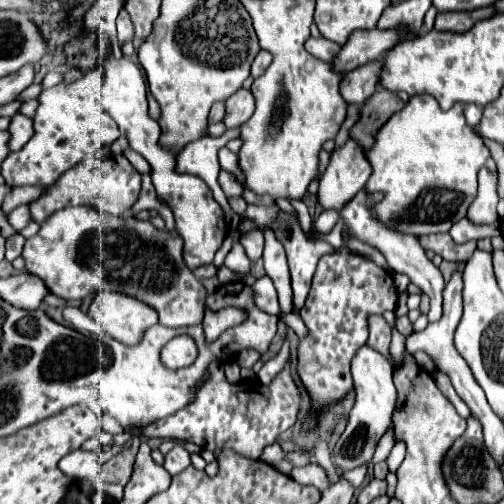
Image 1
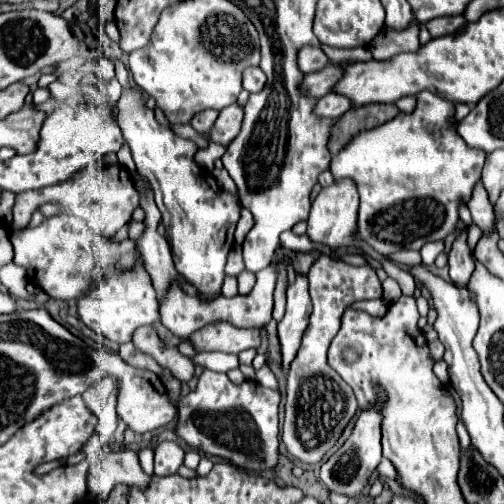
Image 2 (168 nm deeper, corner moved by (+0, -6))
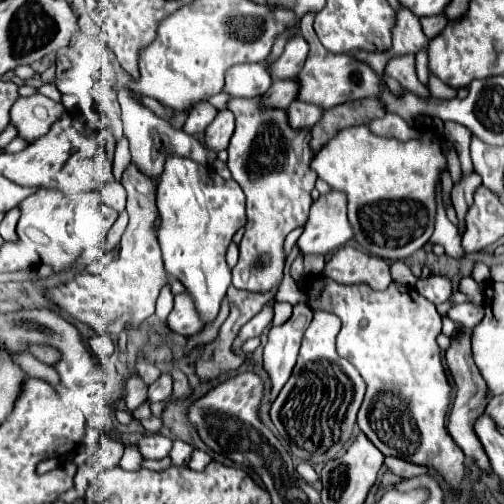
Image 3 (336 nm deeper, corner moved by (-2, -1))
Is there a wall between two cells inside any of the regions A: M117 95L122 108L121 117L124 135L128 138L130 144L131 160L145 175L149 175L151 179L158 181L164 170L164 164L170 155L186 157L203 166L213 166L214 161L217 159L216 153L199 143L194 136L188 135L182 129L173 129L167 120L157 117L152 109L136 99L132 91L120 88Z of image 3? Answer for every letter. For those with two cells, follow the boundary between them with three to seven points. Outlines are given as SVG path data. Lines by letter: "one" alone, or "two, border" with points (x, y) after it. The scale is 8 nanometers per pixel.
A: one

